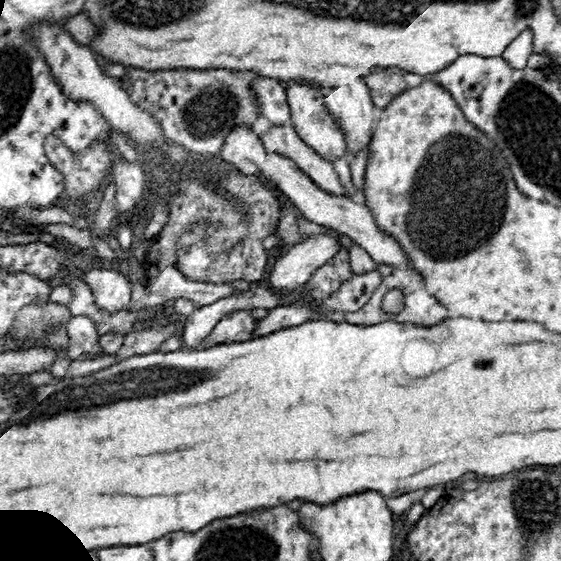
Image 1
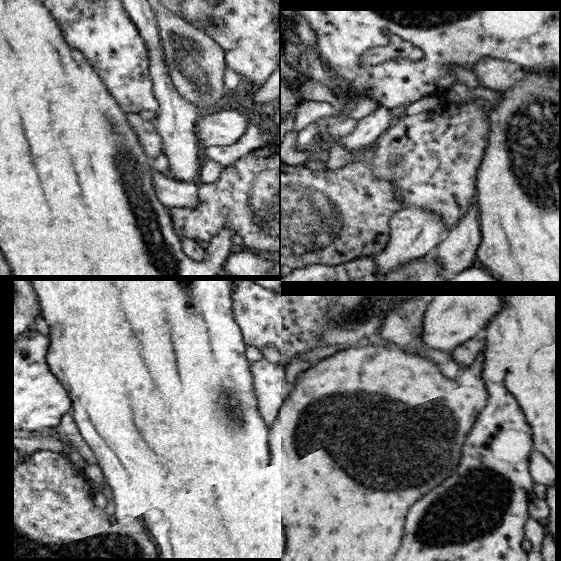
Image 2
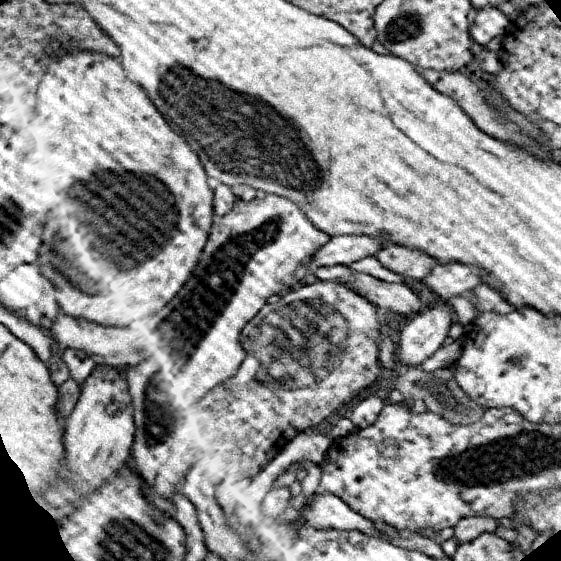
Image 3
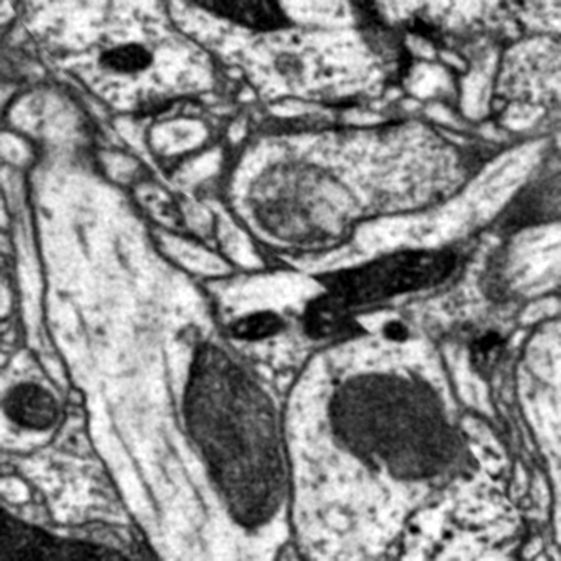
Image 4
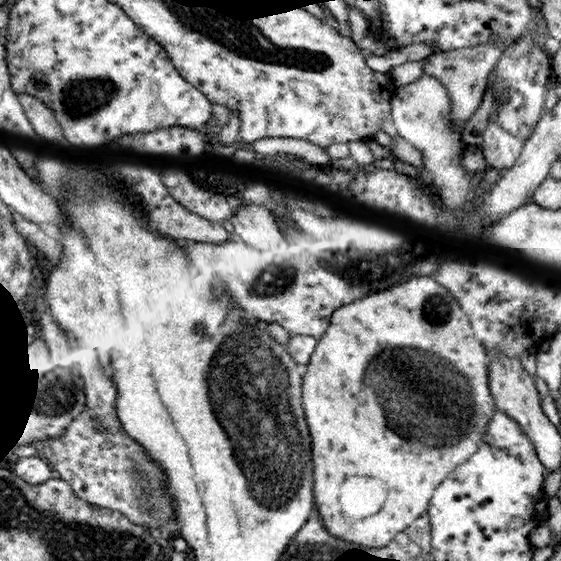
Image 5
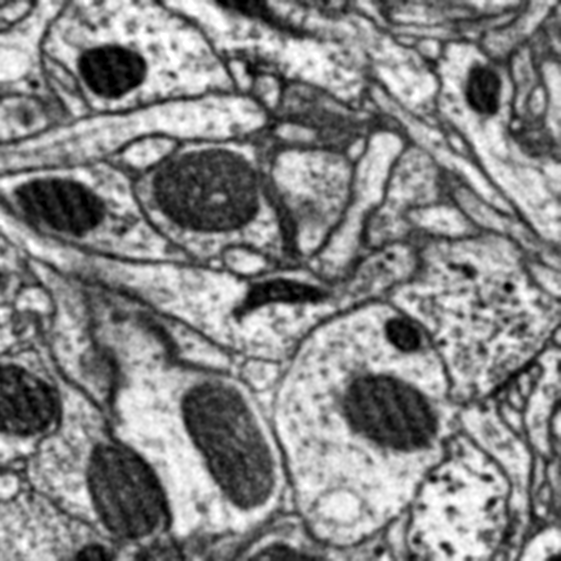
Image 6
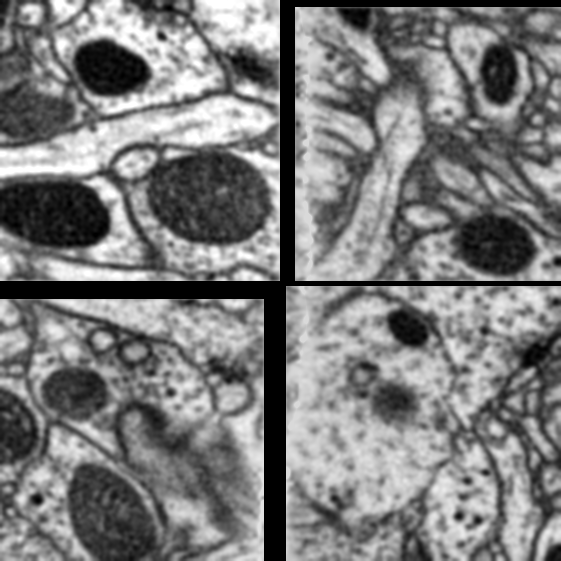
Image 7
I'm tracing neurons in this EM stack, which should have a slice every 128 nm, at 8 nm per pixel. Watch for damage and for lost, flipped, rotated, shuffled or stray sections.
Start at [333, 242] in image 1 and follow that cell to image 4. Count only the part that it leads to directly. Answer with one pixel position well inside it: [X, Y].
[187, 253]

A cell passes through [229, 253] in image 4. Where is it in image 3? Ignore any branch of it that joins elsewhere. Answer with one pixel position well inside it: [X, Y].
[400, 300]

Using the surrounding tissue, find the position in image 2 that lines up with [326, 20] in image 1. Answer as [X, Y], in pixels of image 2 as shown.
[541, 306]

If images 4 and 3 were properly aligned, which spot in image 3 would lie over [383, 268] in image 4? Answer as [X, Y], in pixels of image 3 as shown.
[189, 342]

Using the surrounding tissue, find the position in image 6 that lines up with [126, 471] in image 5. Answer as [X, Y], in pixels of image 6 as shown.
[98, 482]

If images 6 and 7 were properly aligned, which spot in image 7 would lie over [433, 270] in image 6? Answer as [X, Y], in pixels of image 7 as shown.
[447, 269]

